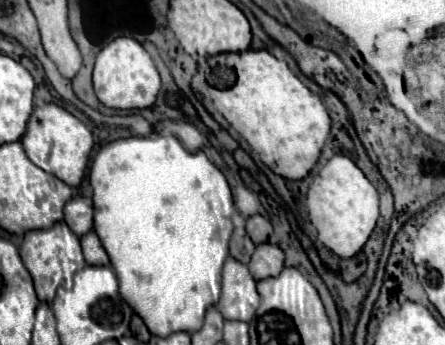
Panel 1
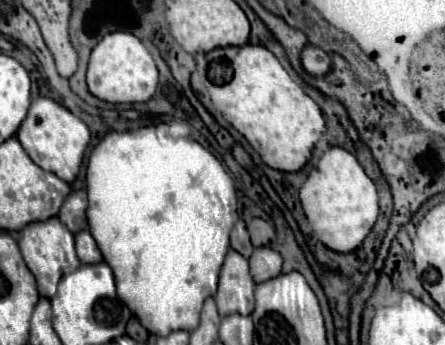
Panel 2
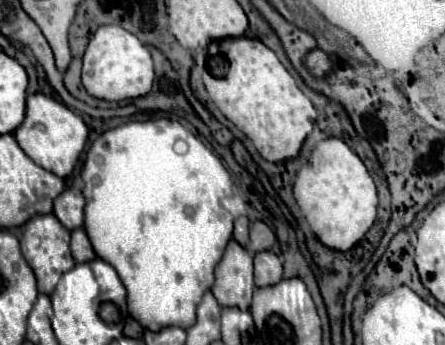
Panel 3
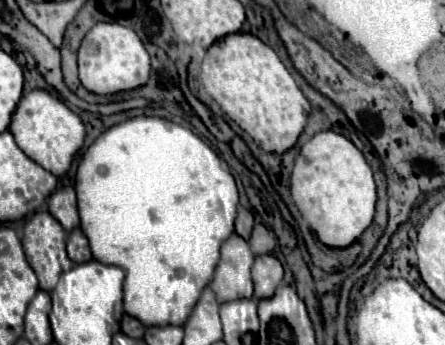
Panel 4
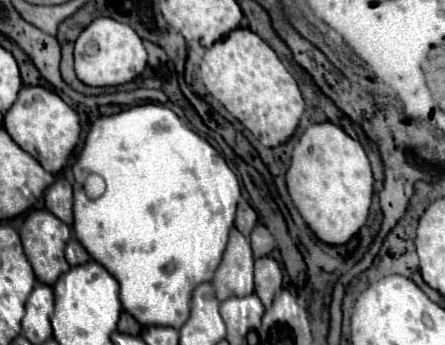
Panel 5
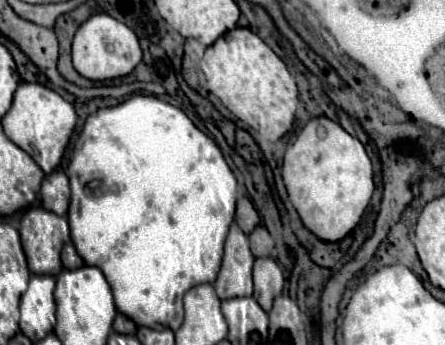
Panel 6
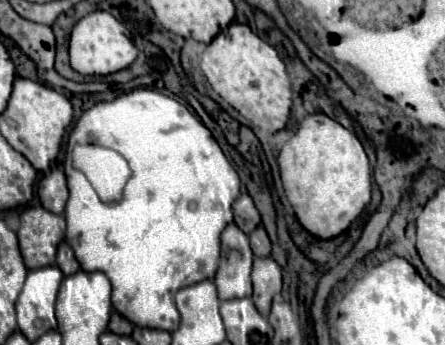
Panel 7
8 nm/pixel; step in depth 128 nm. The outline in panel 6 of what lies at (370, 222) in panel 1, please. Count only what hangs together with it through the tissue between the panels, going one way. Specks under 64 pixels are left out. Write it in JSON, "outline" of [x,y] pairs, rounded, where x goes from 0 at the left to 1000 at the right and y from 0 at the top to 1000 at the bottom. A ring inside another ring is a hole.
{"outline":[[[701,342],[679,383],[670,388],[665,412],[643,435],[638,446],[638,481],[634,481],[634,516],[647,551],[647,574],[661,591],[665,614],[674,620],[683,655],[710,678],[719,696],[733,701],[760,701],[778,690],[796,655],[809,643],[827,586],[840,557],[838,481],[818,423],[804,400],[787,394],[760,354],[746,354],[742,342]]]}

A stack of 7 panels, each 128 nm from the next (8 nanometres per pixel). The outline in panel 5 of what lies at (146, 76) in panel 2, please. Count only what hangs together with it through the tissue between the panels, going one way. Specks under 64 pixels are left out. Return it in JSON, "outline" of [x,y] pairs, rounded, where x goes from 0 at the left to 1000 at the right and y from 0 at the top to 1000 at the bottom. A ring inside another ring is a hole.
{"outline":[[[216,52],[202,75],[184,87],[166,139],[166,191],[171,220],[211,255],[265,249],[297,238],[328,203],[328,145],[315,104],[274,64],[252,52]]]}

